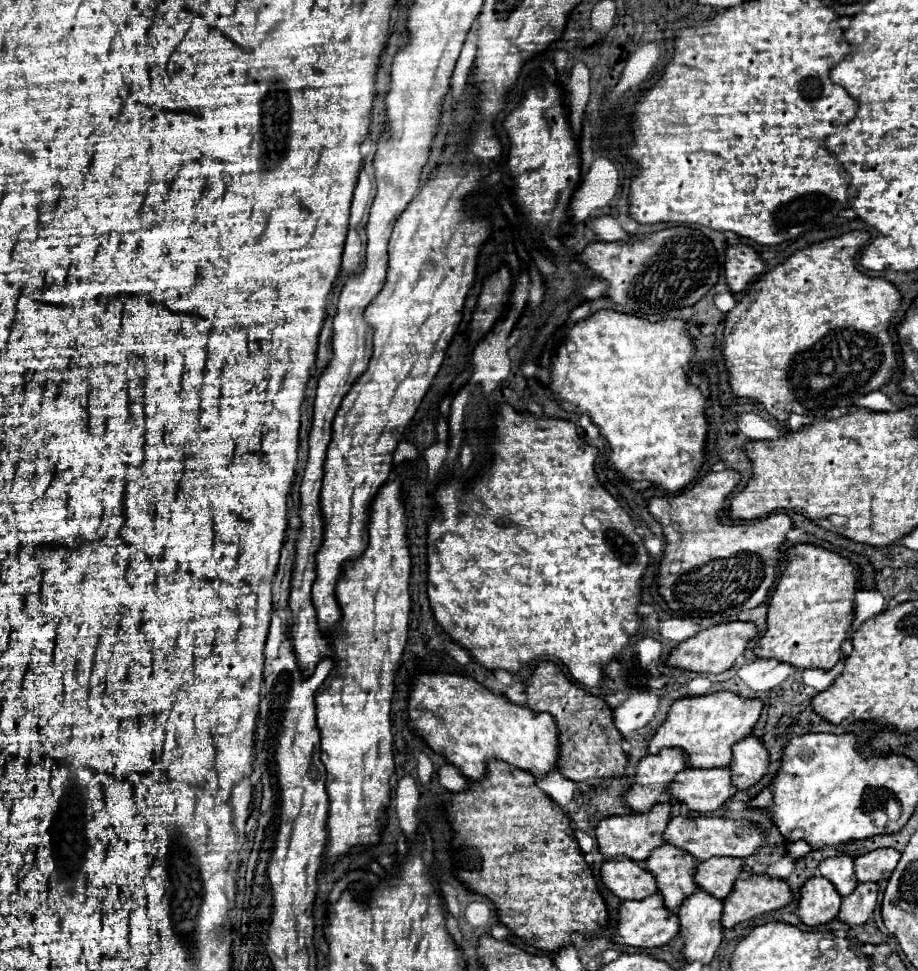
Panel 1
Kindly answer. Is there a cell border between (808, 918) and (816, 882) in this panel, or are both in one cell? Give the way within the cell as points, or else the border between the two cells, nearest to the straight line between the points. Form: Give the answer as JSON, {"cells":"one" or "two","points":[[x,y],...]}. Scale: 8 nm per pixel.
{"cells":"one","points":[[815,911]]}

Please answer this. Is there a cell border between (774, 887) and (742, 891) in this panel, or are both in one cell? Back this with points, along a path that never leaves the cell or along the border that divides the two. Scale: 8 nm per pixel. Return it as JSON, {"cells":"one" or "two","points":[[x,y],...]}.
{"cells":"one","points":[[758,888]]}

